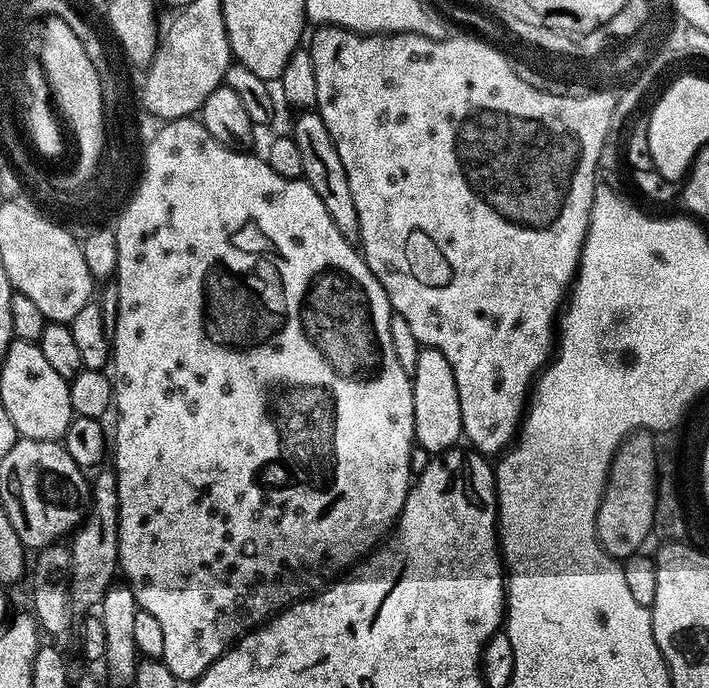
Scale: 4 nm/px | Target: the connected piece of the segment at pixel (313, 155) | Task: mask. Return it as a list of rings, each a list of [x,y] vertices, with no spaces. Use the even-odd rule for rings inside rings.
[[[304,110],[299,113],[296,125],[290,129],[290,135],[296,141],[298,154],[302,154],[303,179],[322,198],[322,206],[326,206],[326,214],[334,218],[334,226],[342,230],[342,238],[346,242],[359,245],[360,227],[358,226],[358,210],[354,206],[354,198],[350,194],[350,182],[346,178],[346,170],[342,166],[342,158],[338,158],[338,150],[334,150],[334,142],[326,130],[326,122],[322,122],[319,112]]]

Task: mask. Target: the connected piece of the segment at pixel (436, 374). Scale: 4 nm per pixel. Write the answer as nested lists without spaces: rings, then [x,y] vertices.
[[[421,347],[410,379],[414,398],[415,443],[419,447],[421,444],[428,454],[439,454],[457,447],[461,443],[464,427],[458,402],[458,386],[454,382],[454,370],[450,370],[450,362],[446,362],[446,358],[438,350]]]

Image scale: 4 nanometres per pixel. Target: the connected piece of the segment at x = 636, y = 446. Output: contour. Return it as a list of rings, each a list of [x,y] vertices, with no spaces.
[[[633,434],[620,446],[620,451],[612,459],[610,483],[604,489],[604,499],[600,501],[600,512],[596,515],[596,535],[600,543],[613,558],[627,558],[641,551],[640,543],[653,531],[656,514],[657,470],[653,437],[648,434]]]

